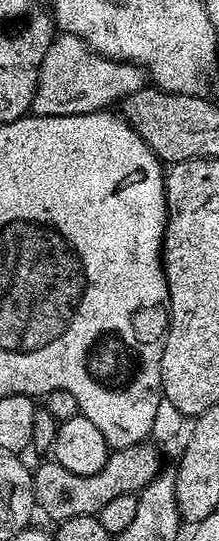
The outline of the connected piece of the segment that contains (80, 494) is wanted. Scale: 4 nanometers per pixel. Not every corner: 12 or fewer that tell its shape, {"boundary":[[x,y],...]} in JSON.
{"boundary":[[147,440],[112,449],[101,472],[54,460],[31,476],[36,507],[68,522],[138,495],[161,469]]}

